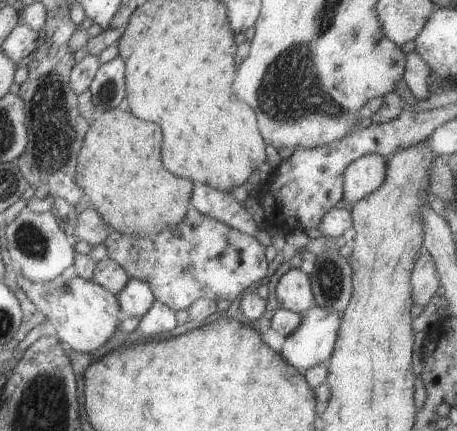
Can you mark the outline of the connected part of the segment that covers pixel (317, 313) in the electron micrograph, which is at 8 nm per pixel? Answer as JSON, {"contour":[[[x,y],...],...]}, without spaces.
{"contour":[[[313,306],[302,316],[301,325],[295,327],[295,331],[292,331],[291,335],[285,337],[279,355],[281,355],[291,367],[295,367],[295,369],[303,373],[310,367],[315,367],[331,359],[337,341],[342,315],[341,313],[337,313],[337,311],[333,311],[333,309],[327,311],[327,309],[323,309],[323,307]]]}

